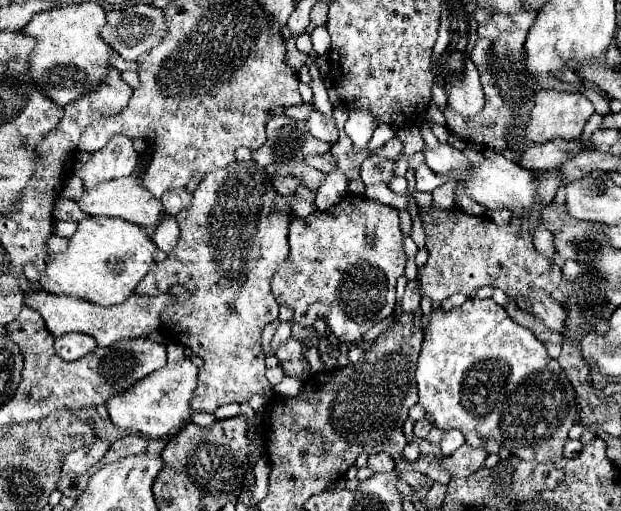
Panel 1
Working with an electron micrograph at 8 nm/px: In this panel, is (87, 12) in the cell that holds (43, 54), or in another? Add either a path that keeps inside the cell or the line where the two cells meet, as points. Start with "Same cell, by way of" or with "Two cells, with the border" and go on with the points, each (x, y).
Same cell, by way of (46, 46), (57, 30)

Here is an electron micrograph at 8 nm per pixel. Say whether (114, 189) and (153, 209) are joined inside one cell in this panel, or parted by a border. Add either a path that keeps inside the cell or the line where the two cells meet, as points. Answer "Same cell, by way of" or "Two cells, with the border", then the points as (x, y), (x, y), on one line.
Same cell, by way of (133, 203)

